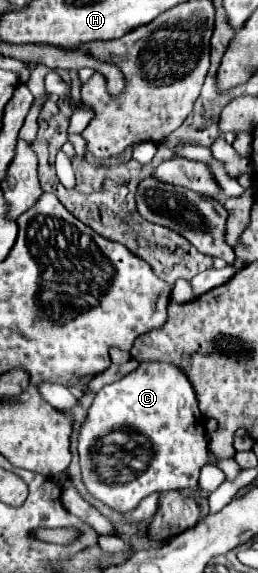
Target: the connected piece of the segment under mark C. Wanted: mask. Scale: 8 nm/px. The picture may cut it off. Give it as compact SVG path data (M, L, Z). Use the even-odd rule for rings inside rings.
M158 361L138 365L138 369L134 369L130 375L110 385L104 385L96 393L88 415L78 431L78 457L82 483L88 489L88 493L120 513L136 509L138 503L150 493L162 493L168 489L188 489L198 485L198 473L202 465L219 467L230 481L242 471L234 459L215 459L210 456L206 449L206 419L202 413L198 419L198 401L188 377L178 367ZM118 431L120 437L124 435L124 443L114 441L118 445L118 451L108 455L108 445L112 443L112 437L118 437Z

